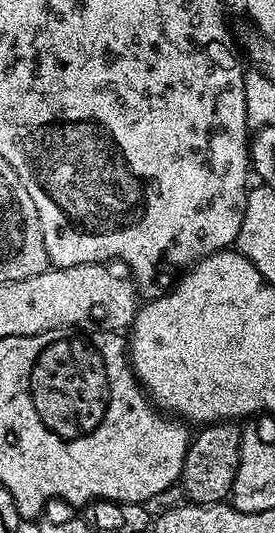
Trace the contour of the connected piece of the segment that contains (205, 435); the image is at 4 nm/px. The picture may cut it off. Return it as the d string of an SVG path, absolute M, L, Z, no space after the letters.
M236 421L215 422L198 429L195 437L189 443L189 451L183 462L183 472L179 479L180 489L185 489L185 494L190 503L198 506L210 506L216 502L225 502L233 493L235 476L239 468L239 456L241 455L241 432L242 427Z

